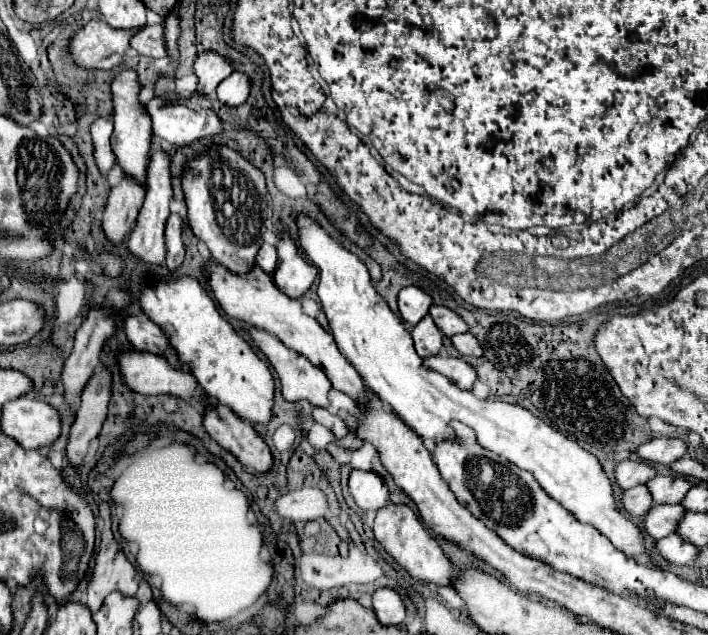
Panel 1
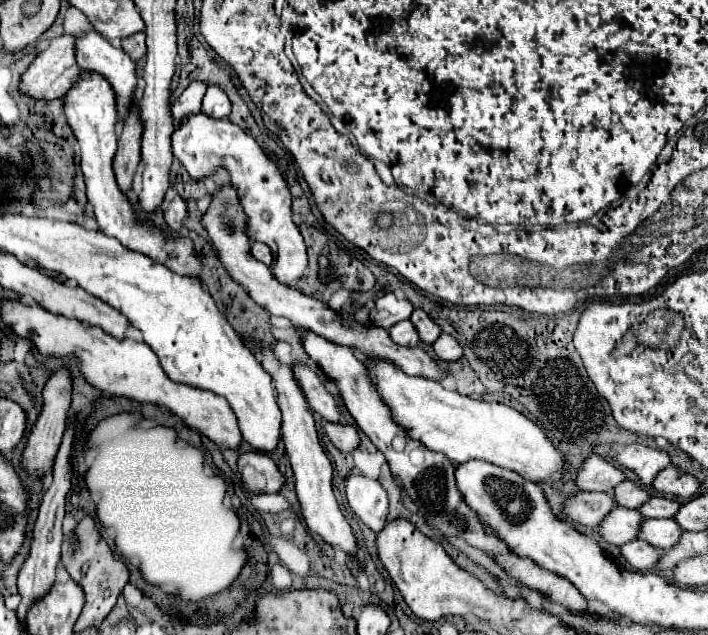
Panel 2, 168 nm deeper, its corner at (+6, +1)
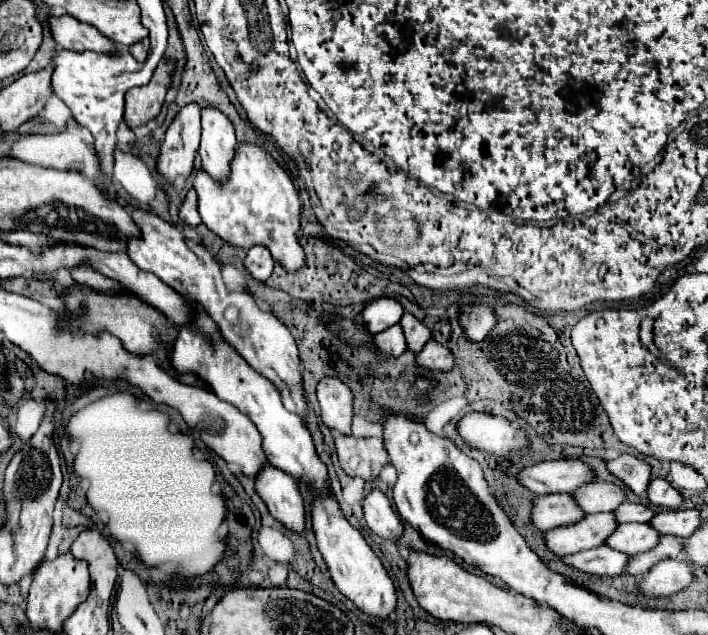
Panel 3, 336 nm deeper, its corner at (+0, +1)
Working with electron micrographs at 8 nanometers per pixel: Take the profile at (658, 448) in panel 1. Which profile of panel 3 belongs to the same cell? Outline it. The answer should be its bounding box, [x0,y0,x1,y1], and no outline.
[606,453,650,497]

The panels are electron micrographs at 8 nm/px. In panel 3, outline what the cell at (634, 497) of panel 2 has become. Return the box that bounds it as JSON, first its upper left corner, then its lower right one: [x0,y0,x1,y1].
[570,481,624,515]

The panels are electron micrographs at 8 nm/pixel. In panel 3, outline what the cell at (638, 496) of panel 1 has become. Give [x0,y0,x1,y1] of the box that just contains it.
[532,495,584,531]

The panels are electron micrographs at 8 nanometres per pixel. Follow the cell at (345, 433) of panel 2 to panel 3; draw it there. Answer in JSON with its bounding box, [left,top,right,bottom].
[336,435,388,481]

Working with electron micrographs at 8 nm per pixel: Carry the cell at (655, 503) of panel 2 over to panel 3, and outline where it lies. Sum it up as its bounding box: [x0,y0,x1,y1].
[614,501,654,523]

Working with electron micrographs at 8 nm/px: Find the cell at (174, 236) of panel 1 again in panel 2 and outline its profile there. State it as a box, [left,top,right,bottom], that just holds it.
[164,195,186,233]

